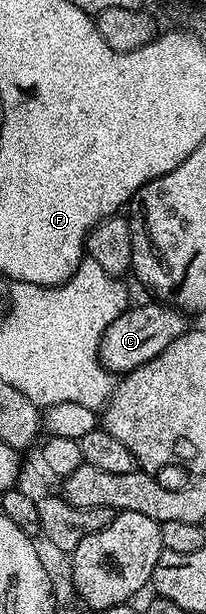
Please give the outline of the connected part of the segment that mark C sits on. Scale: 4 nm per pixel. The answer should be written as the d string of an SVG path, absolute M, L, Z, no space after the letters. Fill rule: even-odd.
M155 304L156 306L136 306L124 310L110 328L102 336L100 345L100 363L118 376L128 374L134 368L154 360L154 356L161 354L178 336L186 332L184 326L185 315L171 304Z

